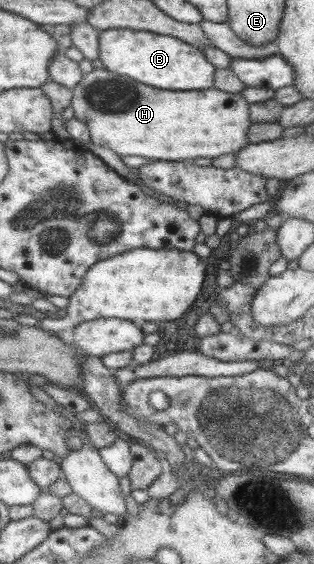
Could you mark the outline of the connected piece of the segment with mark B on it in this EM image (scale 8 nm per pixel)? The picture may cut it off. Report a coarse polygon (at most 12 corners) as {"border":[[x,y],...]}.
{"border":[[101,32],[113,73],[159,89],[215,88],[203,49],[171,35]]}

